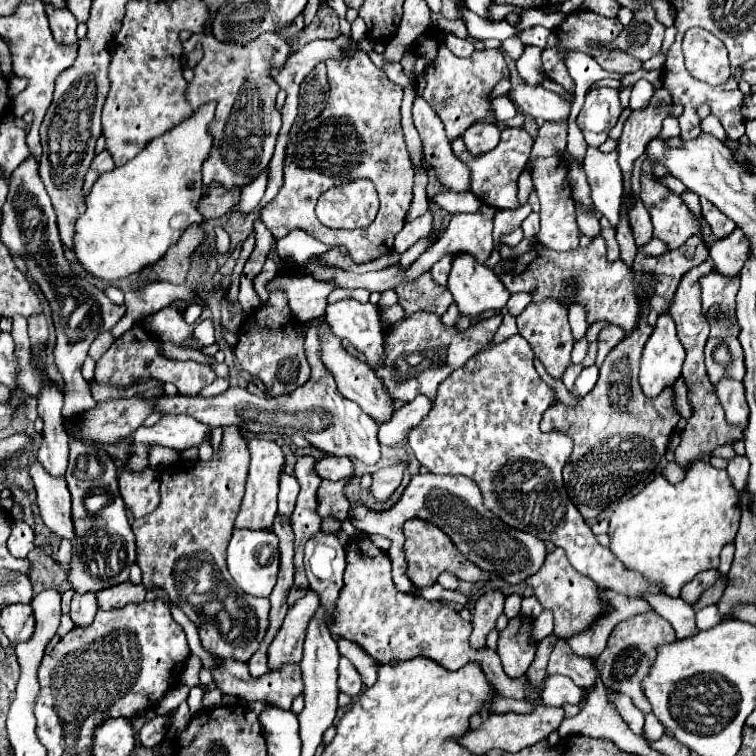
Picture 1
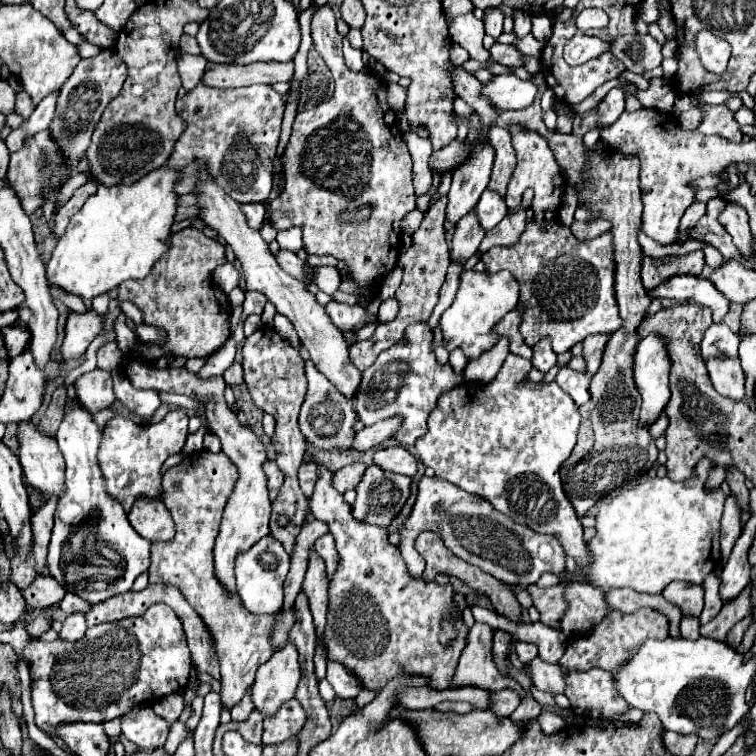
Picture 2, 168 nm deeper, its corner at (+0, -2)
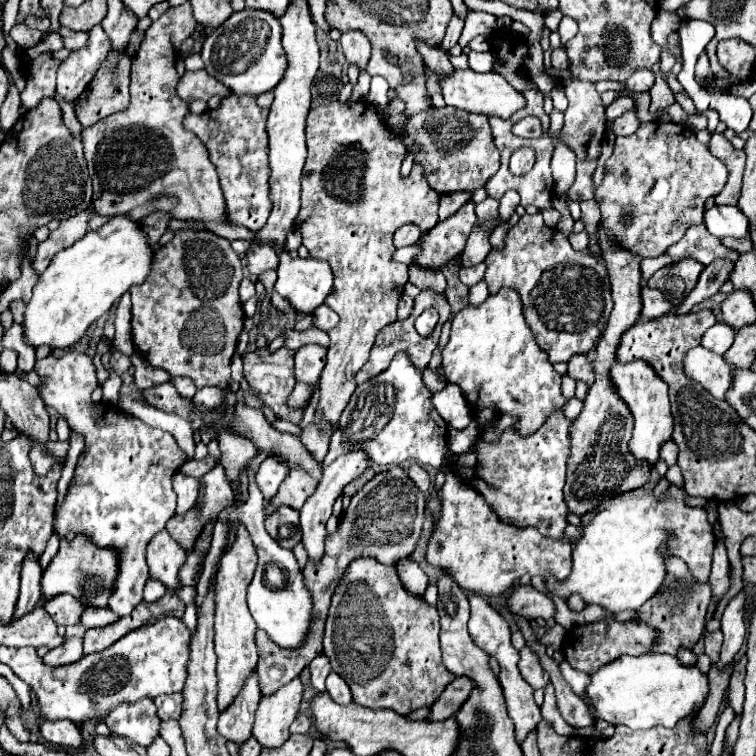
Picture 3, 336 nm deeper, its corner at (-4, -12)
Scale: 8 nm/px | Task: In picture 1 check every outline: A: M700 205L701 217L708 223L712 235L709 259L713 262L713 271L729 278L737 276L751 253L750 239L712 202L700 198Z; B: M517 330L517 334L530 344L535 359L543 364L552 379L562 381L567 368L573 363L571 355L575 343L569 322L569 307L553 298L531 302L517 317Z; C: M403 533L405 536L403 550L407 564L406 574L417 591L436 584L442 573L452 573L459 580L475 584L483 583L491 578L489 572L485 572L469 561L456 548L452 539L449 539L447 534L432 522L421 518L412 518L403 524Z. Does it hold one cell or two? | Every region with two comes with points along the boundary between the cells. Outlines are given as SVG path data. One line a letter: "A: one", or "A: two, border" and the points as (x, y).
A: two, border (734, 226), (723, 238), (712, 239)
B: one
C: one

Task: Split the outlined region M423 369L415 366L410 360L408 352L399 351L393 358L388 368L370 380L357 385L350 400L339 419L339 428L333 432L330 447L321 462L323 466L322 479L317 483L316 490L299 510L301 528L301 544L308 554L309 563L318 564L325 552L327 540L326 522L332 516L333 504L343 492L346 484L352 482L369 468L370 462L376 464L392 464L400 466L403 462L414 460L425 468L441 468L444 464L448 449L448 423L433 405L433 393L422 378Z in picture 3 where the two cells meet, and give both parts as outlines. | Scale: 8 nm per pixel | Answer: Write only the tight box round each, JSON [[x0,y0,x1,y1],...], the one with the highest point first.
[[321,351,448,468],[299,449,371,564]]

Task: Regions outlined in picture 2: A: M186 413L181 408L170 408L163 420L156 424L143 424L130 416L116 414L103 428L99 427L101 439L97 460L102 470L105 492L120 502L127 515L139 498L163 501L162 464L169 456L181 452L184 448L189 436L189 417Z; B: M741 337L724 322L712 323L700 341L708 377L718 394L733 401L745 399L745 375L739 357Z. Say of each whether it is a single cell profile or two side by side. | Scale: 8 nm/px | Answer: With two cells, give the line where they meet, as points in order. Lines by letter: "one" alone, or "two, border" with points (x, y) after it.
A: one
B: two, border (738, 356), (713, 356), (704, 359)

